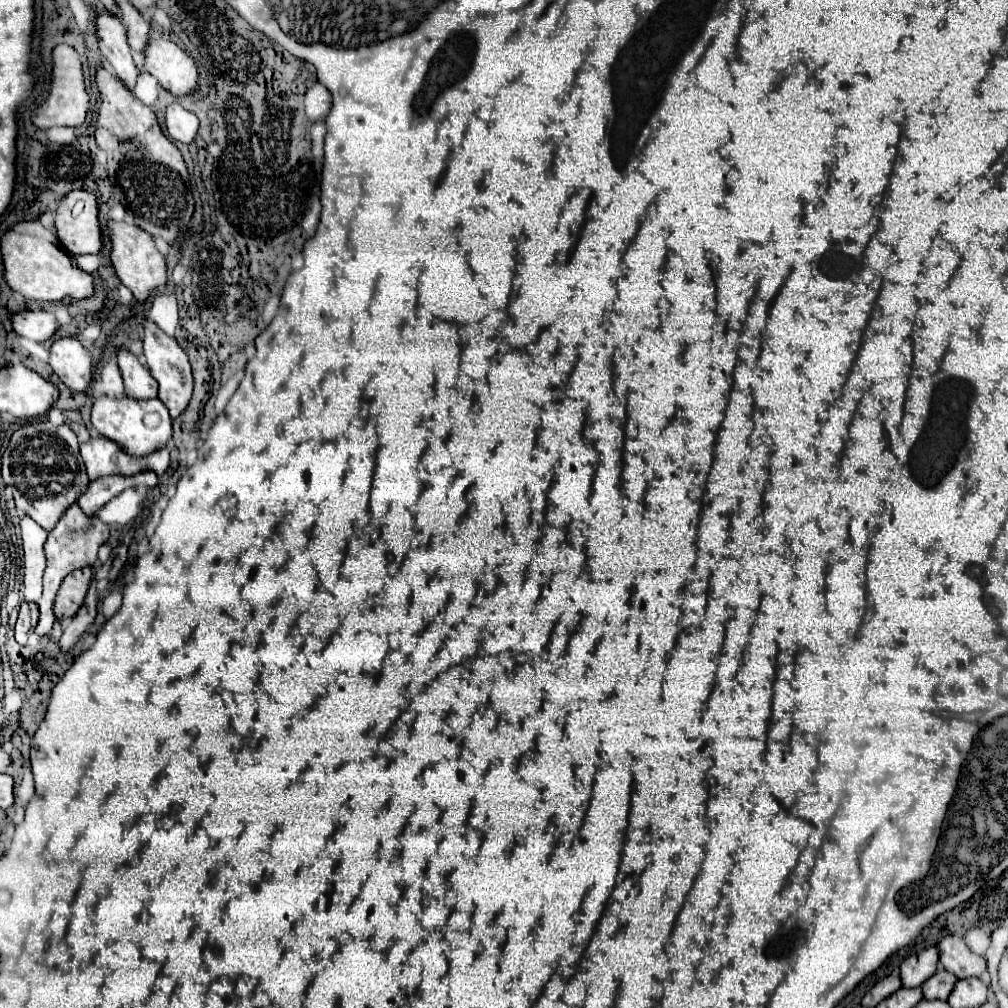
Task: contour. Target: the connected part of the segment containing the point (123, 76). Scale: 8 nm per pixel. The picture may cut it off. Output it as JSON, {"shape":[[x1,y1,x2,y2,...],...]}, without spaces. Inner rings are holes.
{"shape":[[96,10,96,34,98,34,98,44,102,50,102,56,106,58,106,62,114,68,114,72,118,74,118,78,122,80,122,84,134,94,134,86,136,86,136,78,138,78,138,66,132,58,132,50,126,42,126,30,122,26,122,22,114,16,110,16,110,12]]}

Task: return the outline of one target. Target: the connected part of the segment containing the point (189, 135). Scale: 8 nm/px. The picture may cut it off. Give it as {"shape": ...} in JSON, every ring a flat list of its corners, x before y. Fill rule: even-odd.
{"shape":[[170,104,166,108,166,128,174,140,192,144,198,134,198,118,196,114,184,110,180,104]]}

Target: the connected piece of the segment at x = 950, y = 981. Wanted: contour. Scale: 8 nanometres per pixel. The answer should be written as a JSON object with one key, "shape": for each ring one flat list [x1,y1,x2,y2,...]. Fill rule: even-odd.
{"shape":[[938,968,934,976,930,976,924,984,922,984,922,992,926,1000,946,1000,954,988,954,984,958,982,958,978,954,978,954,974,946,974,946,970]]}

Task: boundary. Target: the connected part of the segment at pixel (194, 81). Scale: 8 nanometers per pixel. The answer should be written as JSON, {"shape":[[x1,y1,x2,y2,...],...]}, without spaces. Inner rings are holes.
{"shape":[[152,40,142,58,152,76,174,96,188,96,200,88,200,72,190,54,170,40]]}

